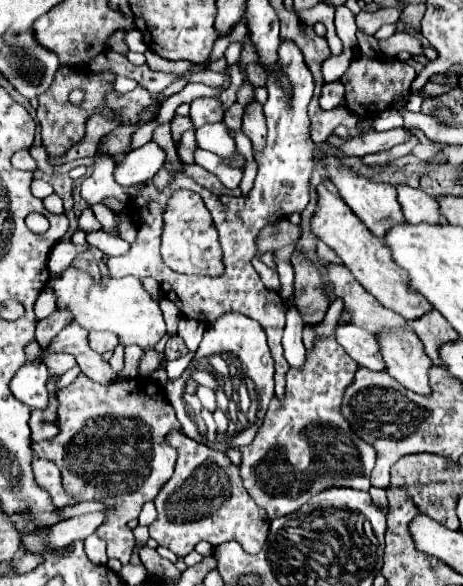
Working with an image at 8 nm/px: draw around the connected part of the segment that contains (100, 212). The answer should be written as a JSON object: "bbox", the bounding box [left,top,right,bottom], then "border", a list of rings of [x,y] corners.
{"bbox":[90,204,116,234],"border":[[[92,204],[90,208],[92,208],[94,216],[100,220],[102,228],[104,228],[104,230],[108,230],[110,234],[116,234],[116,228],[114,228],[116,216],[114,216],[114,212],[112,212],[112,210],[108,210],[104,204]]]}

